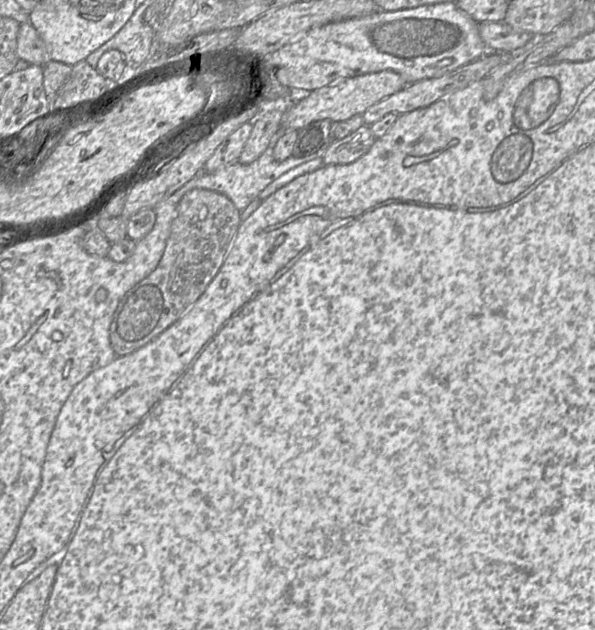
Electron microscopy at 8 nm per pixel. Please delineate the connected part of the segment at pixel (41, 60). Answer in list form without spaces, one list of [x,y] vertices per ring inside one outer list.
[[[29,21],[20,23],[16,38],[15,54],[19,62],[27,65],[44,65],[49,60],[49,53]]]

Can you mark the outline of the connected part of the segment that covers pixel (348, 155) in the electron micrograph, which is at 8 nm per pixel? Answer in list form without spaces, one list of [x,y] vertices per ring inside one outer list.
[[[363,125],[345,138],[332,142],[322,161],[324,166],[348,165],[365,155],[372,147],[376,138],[370,125]]]

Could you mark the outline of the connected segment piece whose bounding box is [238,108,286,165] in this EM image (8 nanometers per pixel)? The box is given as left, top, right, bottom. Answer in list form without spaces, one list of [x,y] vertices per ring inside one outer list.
[[[267,108],[255,118],[250,136],[238,158],[240,164],[250,164],[262,155],[282,128],[284,112],[286,110],[281,108]]]

